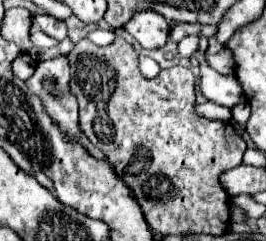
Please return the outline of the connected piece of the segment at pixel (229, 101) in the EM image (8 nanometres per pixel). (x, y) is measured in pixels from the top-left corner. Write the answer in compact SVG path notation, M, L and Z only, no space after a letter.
M205 62L199 66L199 70L201 70L199 88L207 100L227 108L233 108L235 104L243 102L243 90L233 74L219 74Z

